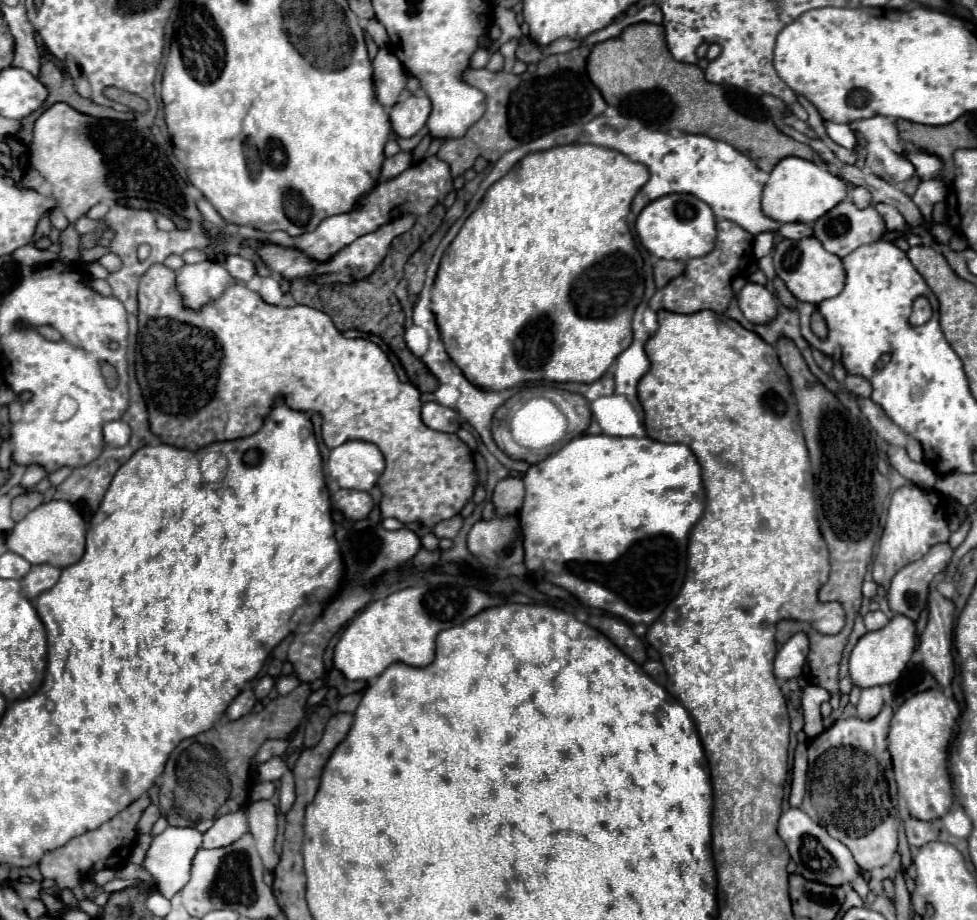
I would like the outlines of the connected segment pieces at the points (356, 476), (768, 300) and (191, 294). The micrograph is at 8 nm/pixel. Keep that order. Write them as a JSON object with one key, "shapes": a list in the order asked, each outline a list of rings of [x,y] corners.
{"shapes":[[[[350,440],[334,448],[328,460],[328,474],[350,490],[370,490],[384,470],[384,456],[372,442]]],[[[746,284],[736,294],[738,306],[744,312],[744,316],[754,324],[766,324],[776,316],[778,300],[760,284]]],[[[216,260],[184,264],[176,272],[178,292],[184,296],[186,306],[192,310],[200,310],[210,300],[218,298],[230,284],[234,284],[234,278]]]]}

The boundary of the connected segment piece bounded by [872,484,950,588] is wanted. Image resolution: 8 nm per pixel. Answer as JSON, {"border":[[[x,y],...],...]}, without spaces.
{"border":[[[914,484],[900,486],[892,494],[886,526],[884,526],[884,532],[880,538],[876,560],[872,564],[874,582],[888,588],[892,576],[900,568],[904,568],[906,564],[910,564],[914,560],[920,560],[934,544],[948,542],[948,536],[950,536],[950,530],[948,530],[946,510],[944,510],[944,502],[942,502],[940,494],[934,490],[922,490]]]}

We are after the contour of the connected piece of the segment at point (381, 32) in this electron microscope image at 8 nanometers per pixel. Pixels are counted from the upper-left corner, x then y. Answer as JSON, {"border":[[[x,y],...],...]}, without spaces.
{"border":[[[370,20],[370,22],[366,24],[366,32],[374,38],[374,42],[376,42],[376,46],[378,46],[378,48],[384,48],[384,46],[388,44],[386,28],[384,28],[378,20]]]}

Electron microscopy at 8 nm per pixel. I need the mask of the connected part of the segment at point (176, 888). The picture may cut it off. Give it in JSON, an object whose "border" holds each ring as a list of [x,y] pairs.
{"border":[[[168,826],[164,832],[154,836],[142,866],[158,880],[158,892],[164,898],[172,898],[176,892],[180,892],[186,886],[186,882],[190,880],[192,858],[194,858],[196,850],[200,846],[202,846],[202,834],[198,830],[194,830],[194,828],[174,828],[174,826]]]}

